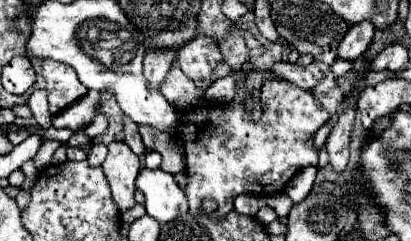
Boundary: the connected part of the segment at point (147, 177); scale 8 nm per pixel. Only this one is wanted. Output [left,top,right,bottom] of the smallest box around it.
[135,168,189,224]

